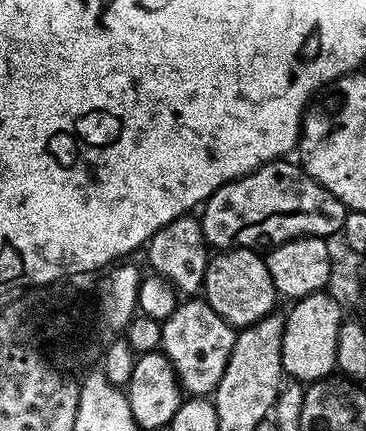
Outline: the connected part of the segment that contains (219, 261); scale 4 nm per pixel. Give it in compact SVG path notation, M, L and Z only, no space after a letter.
M236 247L224 251L217 251L210 256L209 266L205 268L205 283L203 299L218 315L234 327L244 327L255 324L257 320L274 312L279 294L275 283L271 283L271 271L267 271L267 263L260 252L252 249L238 249Z

